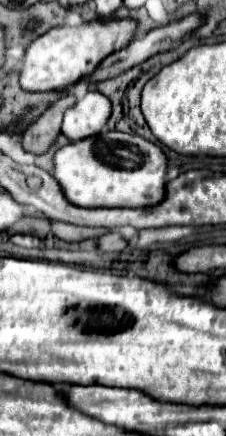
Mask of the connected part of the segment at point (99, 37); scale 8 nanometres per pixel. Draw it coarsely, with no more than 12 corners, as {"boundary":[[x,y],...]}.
{"boundary":[[134,19],[52,27],[28,45],[26,91],[64,91],[134,41]]}

